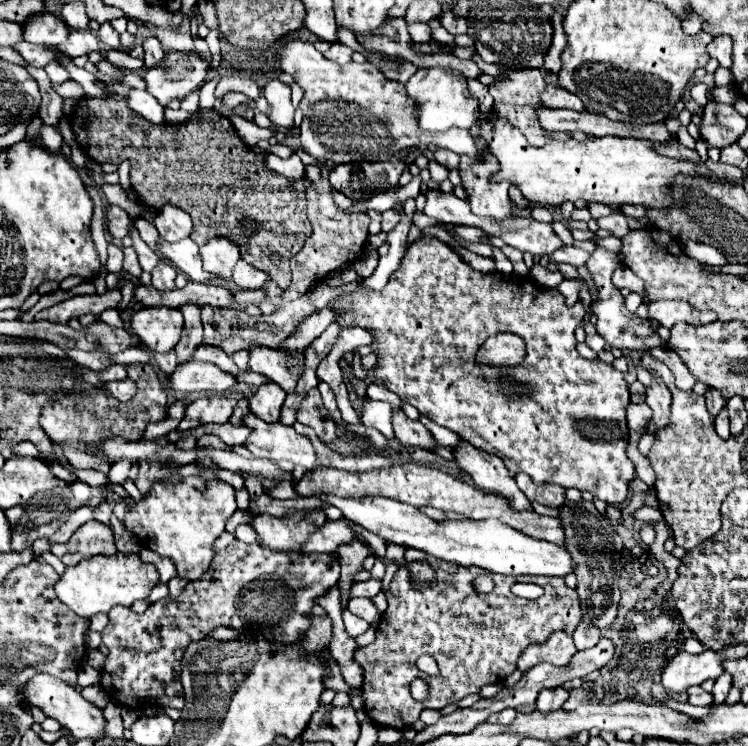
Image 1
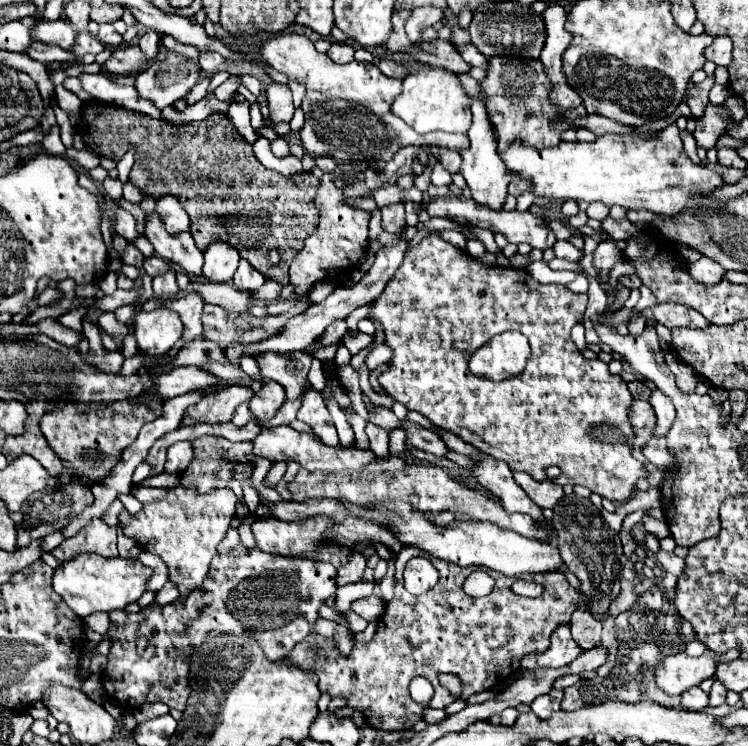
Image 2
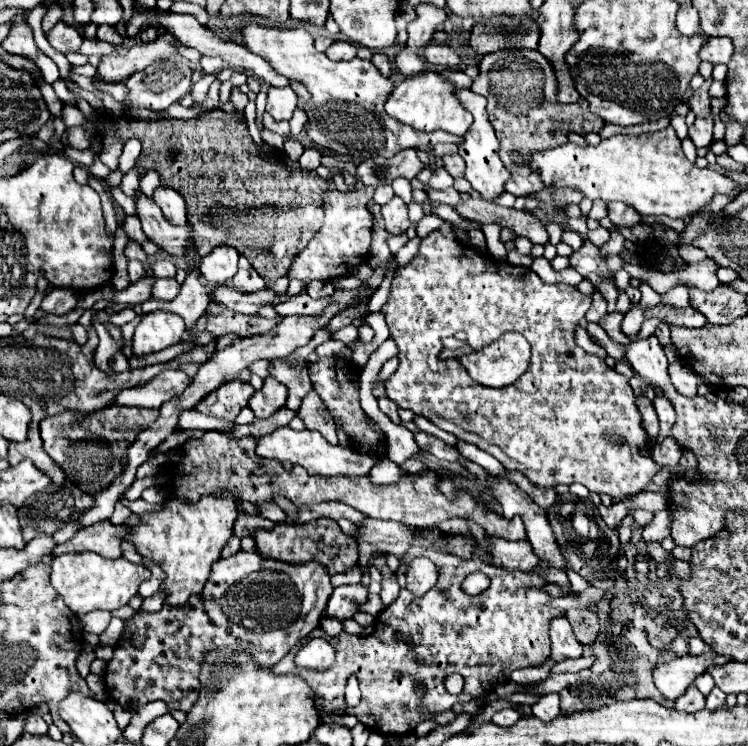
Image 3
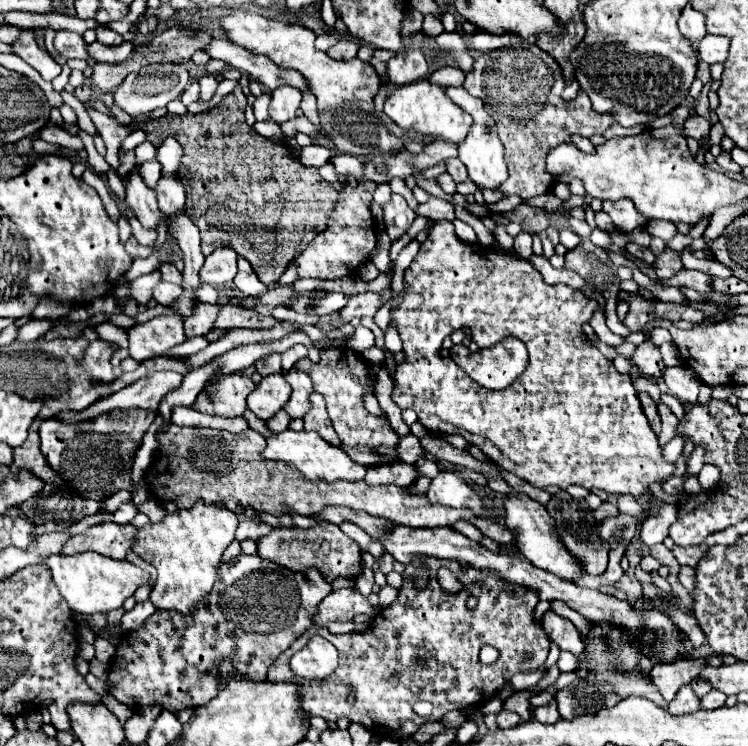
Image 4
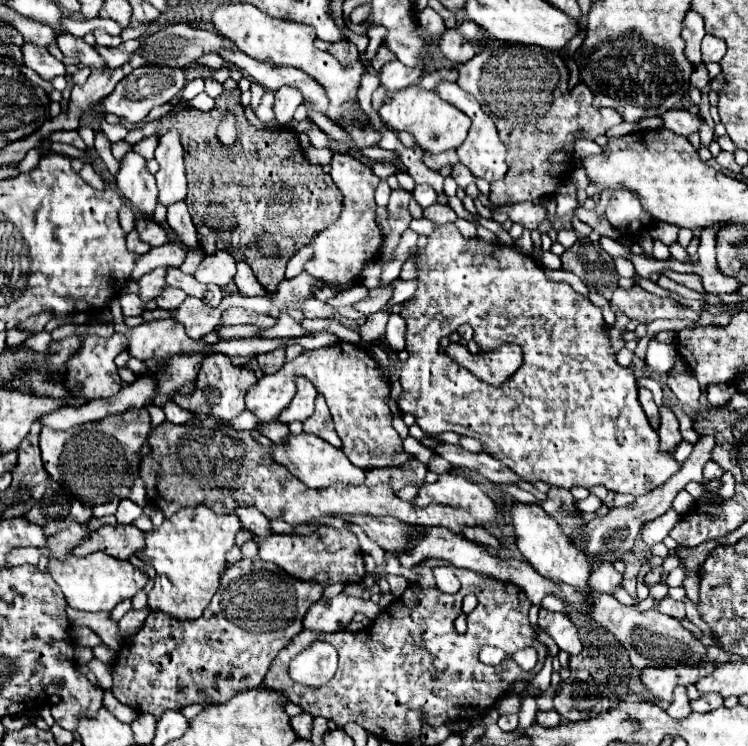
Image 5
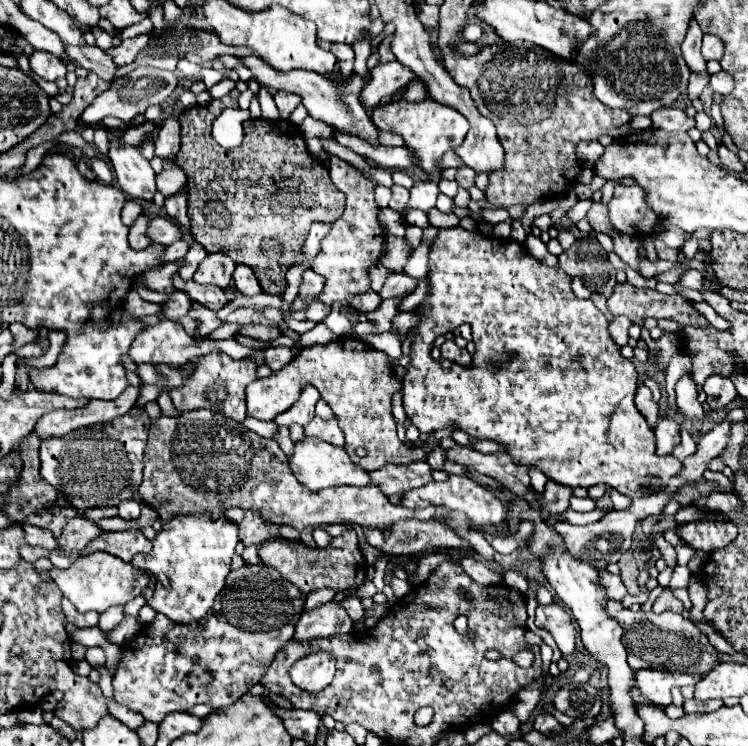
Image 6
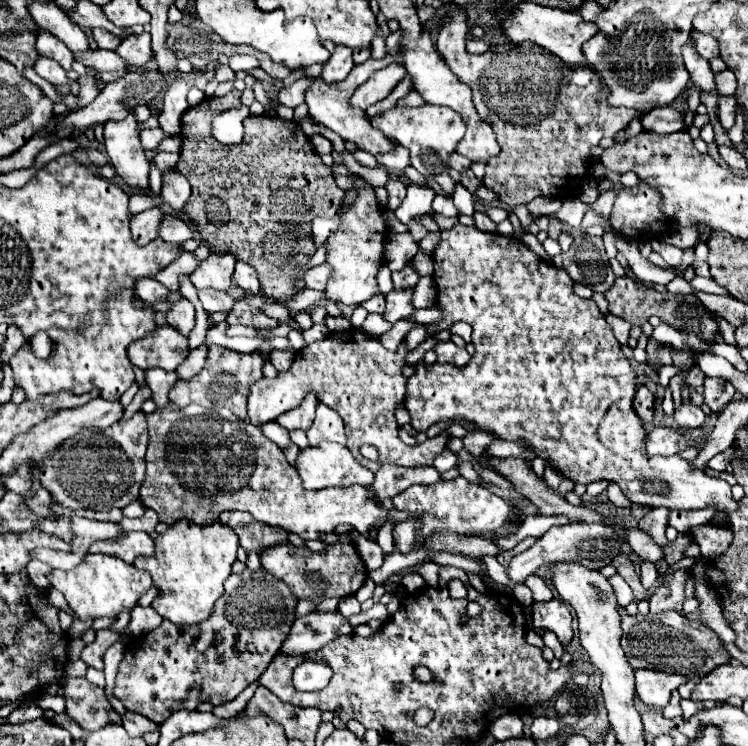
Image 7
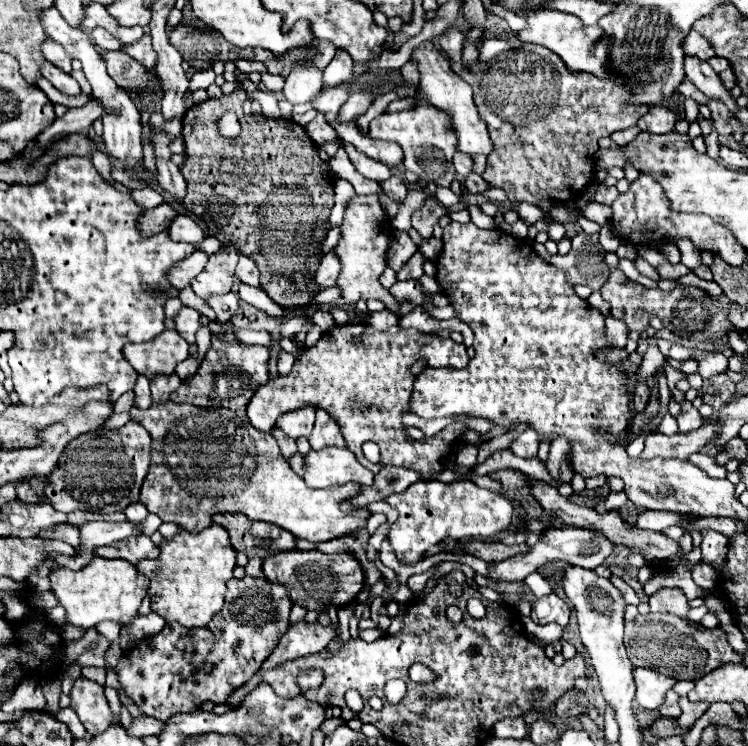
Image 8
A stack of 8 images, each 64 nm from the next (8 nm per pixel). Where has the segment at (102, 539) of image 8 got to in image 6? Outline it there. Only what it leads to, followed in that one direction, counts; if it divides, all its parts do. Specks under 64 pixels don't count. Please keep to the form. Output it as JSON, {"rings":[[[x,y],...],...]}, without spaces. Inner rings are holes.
{"rings":[[[76,516],[76,518],[68,520],[68,524],[66,524],[64,532],[62,532],[62,538],[58,538],[58,540],[60,540],[60,546],[64,548],[64,552],[68,556],[72,556],[72,554],[80,556],[80,552],[84,550],[84,546],[90,540],[98,538],[102,532],[104,530],[98,524],[94,524],[94,522],[86,520],[86,518],[78,518]]]}

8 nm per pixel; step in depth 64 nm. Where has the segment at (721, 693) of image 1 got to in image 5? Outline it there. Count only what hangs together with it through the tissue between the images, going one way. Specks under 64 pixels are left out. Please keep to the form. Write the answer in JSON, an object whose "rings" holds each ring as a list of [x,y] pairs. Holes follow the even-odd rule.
{"rings":[[[712,693],[692,700],[690,706],[692,706],[692,710],[695,712],[706,713],[723,706],[723,702],[724,699],[719,694]]]}

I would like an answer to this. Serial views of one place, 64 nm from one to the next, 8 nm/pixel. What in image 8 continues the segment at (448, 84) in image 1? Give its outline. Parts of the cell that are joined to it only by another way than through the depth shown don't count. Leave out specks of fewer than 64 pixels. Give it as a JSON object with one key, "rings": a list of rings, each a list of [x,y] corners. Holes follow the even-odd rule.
{"rings":[[[416,106],[410,110],[402,112],[392,112],[392,114],[380,114],[370,122],[370,138],[374,140],[386,140],[386,142],[396,142],[404,150],[404,166],[406,170],[412,170],[426,182],[436,182],[440,176],[452,172],[454,174],[454,164],[452,156],[456,152],[456,134],[452,132],[450,118],[444,110],[438,110],[434,106]]]}

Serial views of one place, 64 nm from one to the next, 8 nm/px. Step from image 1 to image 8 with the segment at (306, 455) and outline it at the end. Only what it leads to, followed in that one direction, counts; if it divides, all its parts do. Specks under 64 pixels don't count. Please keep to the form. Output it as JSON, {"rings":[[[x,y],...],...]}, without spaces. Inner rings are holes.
{"rings":[[[324,448],[306,456],[304,482],[310,488],[328,488],[346,482],[372,486],[374,474],[364,468],[348,448]]]}

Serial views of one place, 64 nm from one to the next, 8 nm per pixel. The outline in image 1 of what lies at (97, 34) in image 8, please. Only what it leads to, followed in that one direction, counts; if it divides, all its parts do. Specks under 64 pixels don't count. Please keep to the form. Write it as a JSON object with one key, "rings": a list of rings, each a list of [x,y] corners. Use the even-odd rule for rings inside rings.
{"rings":[[[102,24],[98,30],[98,38],[106,48],[120,48],[120,34],[112,28],[112,24]]]}

